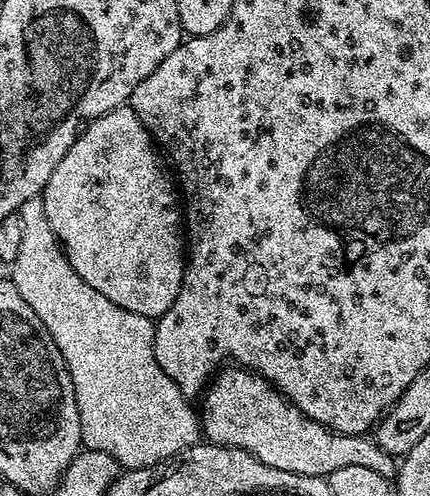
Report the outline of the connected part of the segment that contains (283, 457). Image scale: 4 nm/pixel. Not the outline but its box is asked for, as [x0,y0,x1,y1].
[199,364,399,479]

